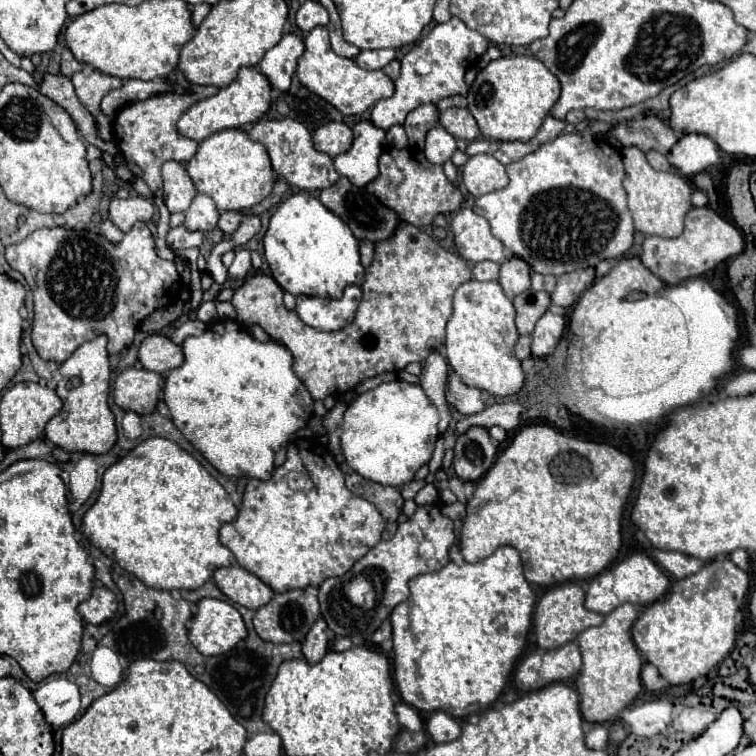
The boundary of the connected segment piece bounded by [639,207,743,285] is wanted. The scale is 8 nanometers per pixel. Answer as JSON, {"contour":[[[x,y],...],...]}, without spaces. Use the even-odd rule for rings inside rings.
{"contour":[[[693,207],[685,217],[685,229],[679,237],[675,239],[645,237],[639,259],[661,281],[665,281],[667,285],[677,285],[689,277],[699,277],[711,271],[715,265],[719,265],[729,257],[739,255],[741,251],[743,251],[743,237],[735,225],[721,219],[709,207],[703,207],[703,209]]]}

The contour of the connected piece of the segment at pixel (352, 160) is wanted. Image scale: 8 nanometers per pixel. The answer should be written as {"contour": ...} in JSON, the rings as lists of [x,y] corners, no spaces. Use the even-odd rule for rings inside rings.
{"contour":[[[359,121],[353,127],[353,133],[355,139],[351,149],[345,155],[337,155],[333,163],[339,175],[347,177],[357,187],[365,187],[379,173],[377,161],[387,145],[385,131],[375,127],[371,121]]]}

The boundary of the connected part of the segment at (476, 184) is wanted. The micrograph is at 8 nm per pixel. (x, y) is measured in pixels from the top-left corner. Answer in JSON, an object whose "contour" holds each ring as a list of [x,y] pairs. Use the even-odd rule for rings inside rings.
{"contour":[[[475,155],[475,157],[471,157],[463,165],[461,175],[463,175],[463,183],[465,183],[467,191],[473,197],[485,195],[489,191],[503,189],[509,183],[505,167],[491,155]]]}

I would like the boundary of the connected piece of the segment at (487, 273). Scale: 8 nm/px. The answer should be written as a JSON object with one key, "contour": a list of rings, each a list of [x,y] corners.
{"contour":[[[481,261],[473,267],[473,277],[481,281],[493,281],[499,275],[499,265],[493,261]]]}

